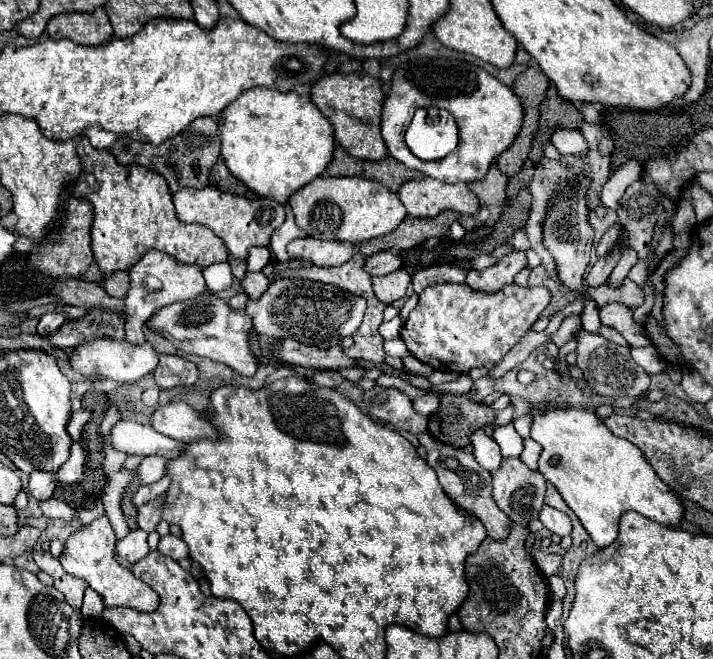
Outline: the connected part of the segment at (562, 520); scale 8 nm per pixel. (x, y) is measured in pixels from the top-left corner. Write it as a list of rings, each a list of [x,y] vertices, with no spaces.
[[[544,503],[544,507],[542,507],[538,519],[542,521],[542,525],[544,525],[546,529],[550,529],[552,533],[556,533],[556,535],[560,535],[560,537],[570,535],[570,531],[572,531],[570,517],[568,517],[566,513],[562,513],[562,511],[546,505],[546,503]]]

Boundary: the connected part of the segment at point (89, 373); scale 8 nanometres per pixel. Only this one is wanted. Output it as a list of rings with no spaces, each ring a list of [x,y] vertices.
[[[96,337],[92,341],[82,343],[80,347],[74,347],[72,353],[68,355],[68,363],[74,373],[86,377],[86,379],[112,379],[118,383],[134,383],[140,377],[148,375],[154,371],[158,363],[158,355],[152,347],[152,343],[136,345],[130,341],[116,341],[116,339],[106,339],[106,337]]]

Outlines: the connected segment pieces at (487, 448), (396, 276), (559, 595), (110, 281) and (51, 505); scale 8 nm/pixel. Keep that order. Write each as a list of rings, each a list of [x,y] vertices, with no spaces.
[[[476,429],[470,435],[470,441],[474,447],[472,455],[478,459],[478,463],[488,471],[496,471],[496,467],[500,467],[502,455],[500,455],[498,443],[486,433],[486,429]]]
[[[404,269],[396,271],[392,275],[386,275],[386,277],[372,277],[374,293],[384,303],[392,303],[392,301],[400,299],[406,293],[406,287],[410,285],[410,281],[412,279]]]
[[[556,575],[546,576],[551,590],[552,600],[562,600],[566,595],[566,587],[561,577]]]
[[[116,271],[110,277],[104,277],[100,281],[100,287],[110,295],[110,297],[118,297],[122,299],[128,291],[128,275],[126,271]]]
[[[46,499],[46,501],[38,501],[38,507],[42,509],[42,515],[50,517],[50,519],[64,519],[64,521],[74,521],[74,513],[72,507],[68,507],[66,503],[58,501],[58,499]]]

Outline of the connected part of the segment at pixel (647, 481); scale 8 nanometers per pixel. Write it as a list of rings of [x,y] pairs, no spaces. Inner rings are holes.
[[[544,403],[534,405],[530,415],[530,437],[542,445],[538,471],[558,489],[566,505],[574,511],[600,549],[616,539],[618,519],[626,511],[636,511],[668,527],[680,523],[682,505],[678,497],[660,481],[644,453],[634,443],[608,431],[592,411]]]

